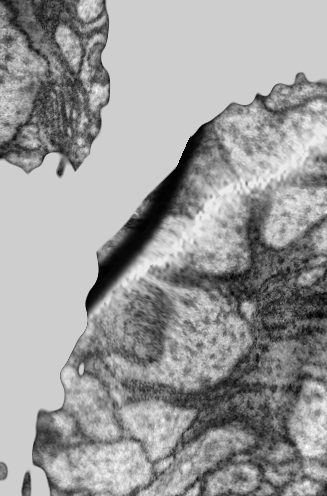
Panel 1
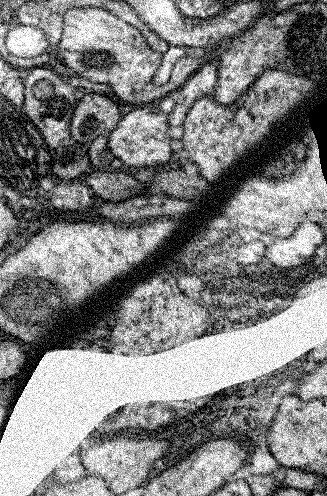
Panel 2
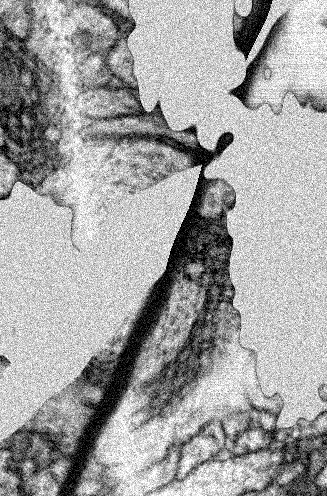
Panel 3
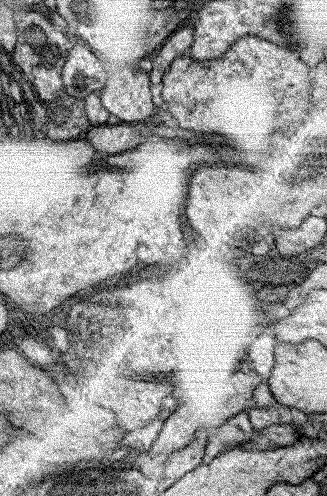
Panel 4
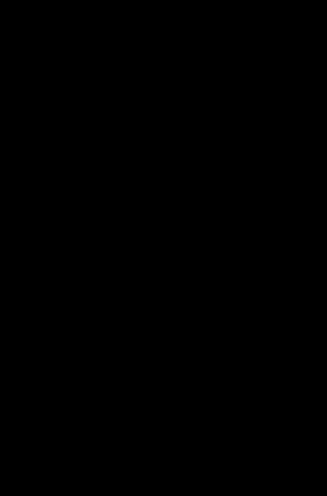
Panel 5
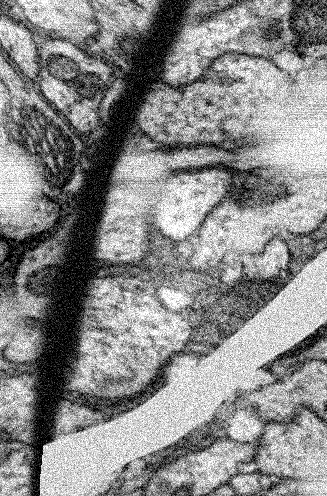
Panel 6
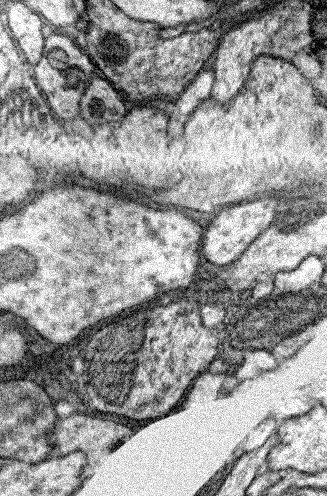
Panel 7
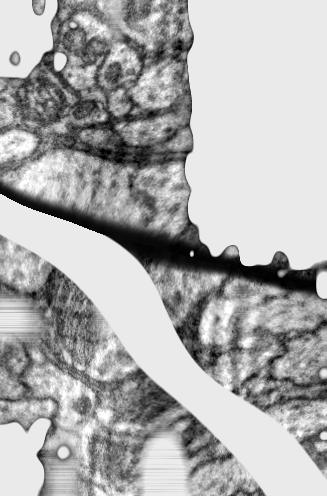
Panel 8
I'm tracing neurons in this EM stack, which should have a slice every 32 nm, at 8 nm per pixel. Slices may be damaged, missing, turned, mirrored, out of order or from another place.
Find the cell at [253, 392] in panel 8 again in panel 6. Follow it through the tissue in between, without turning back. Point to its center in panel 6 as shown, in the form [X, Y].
[246, 485]

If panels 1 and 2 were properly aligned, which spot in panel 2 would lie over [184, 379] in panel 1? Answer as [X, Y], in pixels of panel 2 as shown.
[149, 412]

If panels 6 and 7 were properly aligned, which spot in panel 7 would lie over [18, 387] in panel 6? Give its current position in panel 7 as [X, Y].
[6, 395]

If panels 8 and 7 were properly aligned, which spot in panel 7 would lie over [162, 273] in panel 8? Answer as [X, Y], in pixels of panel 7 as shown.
[149, 374]

